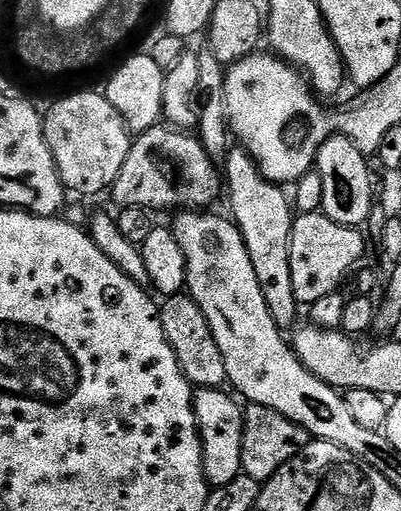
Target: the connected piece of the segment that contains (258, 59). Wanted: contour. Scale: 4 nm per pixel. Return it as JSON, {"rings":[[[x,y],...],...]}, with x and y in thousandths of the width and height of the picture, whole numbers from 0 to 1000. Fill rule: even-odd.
{"rings":[[[643,102],[636,106],[618,106],[606,117],[581,123],[579,129],[569,131],[561,149],[561,207],[571,215],[571,250],[584,272],[591,270],[596,276],[599,292],[613,294],[631,307],[631,317],[646,329],[646,337],[671,356],[688,356],[693,360],[736,360],[766,339],[766,335],[783,331],[791,315],[791,299],[796,290],[810,280],[828,262],[843,260],[853,252],[850,239],[830,223],[818,223],[805,209],[798,207],[793,186],[783,184],[761,147],[736,129],[723,129],[718,121],[708,121],[703,114],[691,112],[678,102]]]}

